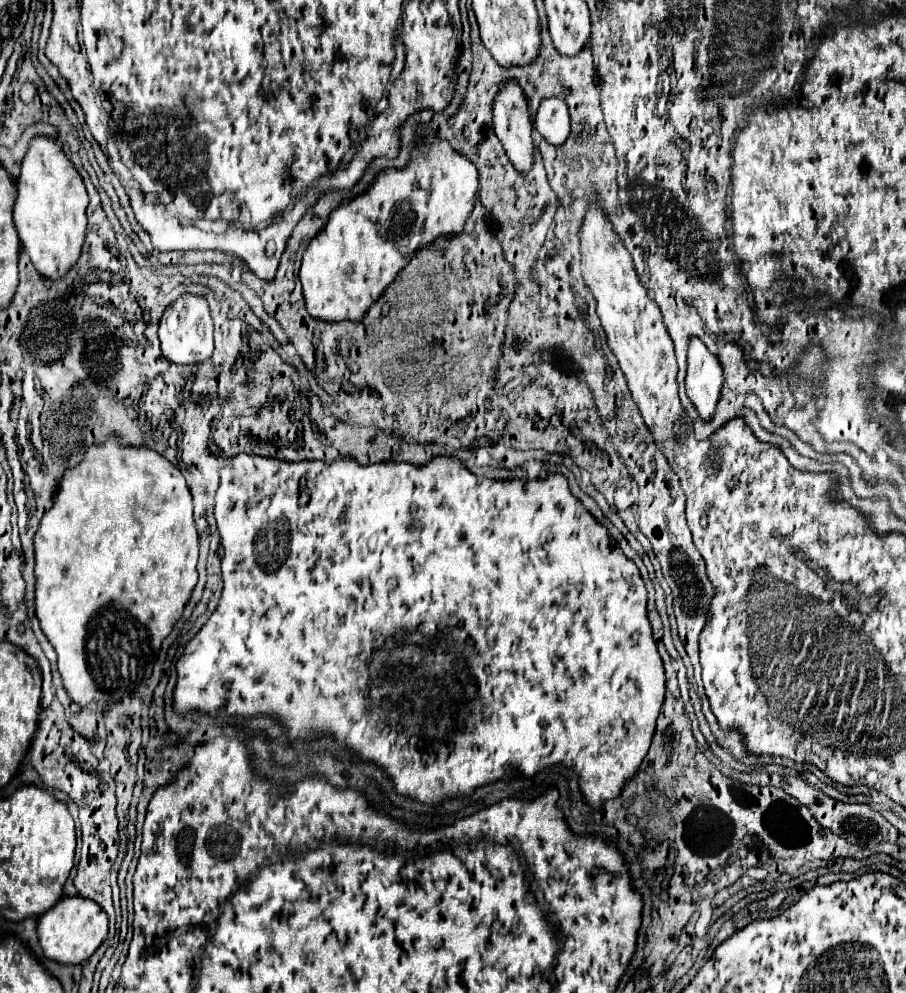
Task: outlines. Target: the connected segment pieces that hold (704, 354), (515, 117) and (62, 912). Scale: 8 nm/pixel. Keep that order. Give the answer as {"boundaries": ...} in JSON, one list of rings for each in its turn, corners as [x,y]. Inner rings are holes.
{"boundaries":[[[[692,338],[688,348],[686,392],[704,422],[710,422],[714,418],[722,386],[724,386],[722,362],[702,344],[700,338]]],[[[514,80],[506,82],[500,88],[500,92],[498,92],[496,100],[494,100],[492,114],[494,114],[494,132],[500,138],[500,142],[504,144],[504,150],[506,150],[510,162],[514,164],[514,168],[520,174],[528,174],[532,170],[532,166],[534,166],[534,148],[536,148],[536,144],[534,144],[534,136],[532,136],[532,122],[530,122],[524,92],[520,90],[520,86],[516,86]]],[[[82,896],[62,898],[52,910],[44,912],[38,918],[38,938],[44,950],[44,956],[58,964],[82,964],[86,962],[98,946],[108,936],[108,914],[94,902]]]]}

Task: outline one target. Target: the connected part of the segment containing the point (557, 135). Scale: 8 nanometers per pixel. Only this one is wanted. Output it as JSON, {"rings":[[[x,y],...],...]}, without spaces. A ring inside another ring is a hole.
{"rings":[[[548,98],[540,104],[534,116],[534,128],[552,146],[562,146],[570,134],[570,114],[568,104],[560,98]]]}

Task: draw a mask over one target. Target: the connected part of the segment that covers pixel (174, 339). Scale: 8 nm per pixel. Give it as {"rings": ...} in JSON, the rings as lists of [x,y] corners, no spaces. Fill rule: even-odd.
{"rings":[[[184,294],[170,308],[166,308],[166,312],[160,320],[158,336],[160,336],[162,354],[176,364],[204,362],[212,356],[212,350],[214,350],[212,330],[214,330],[214,324],[212,324],[212,314],[210,314],[206,298],[194,296],[194,294]]]}

